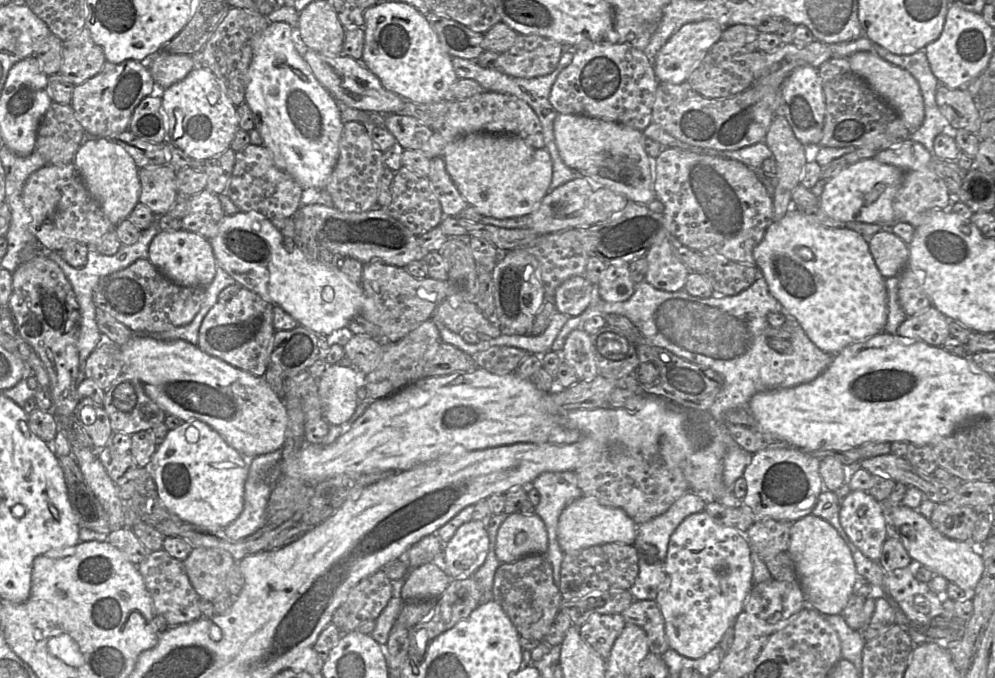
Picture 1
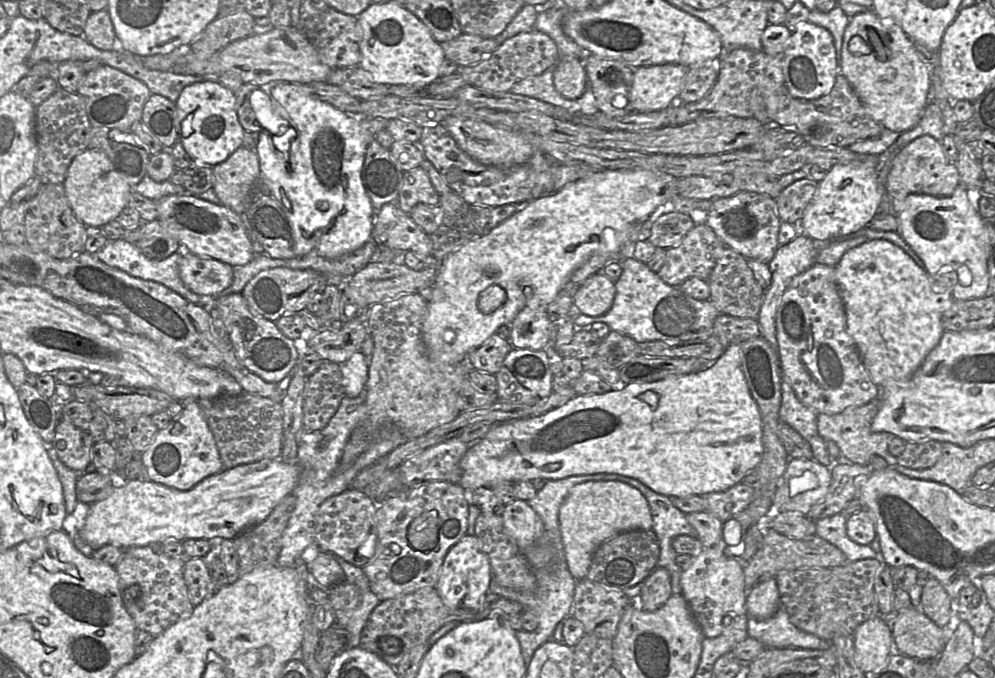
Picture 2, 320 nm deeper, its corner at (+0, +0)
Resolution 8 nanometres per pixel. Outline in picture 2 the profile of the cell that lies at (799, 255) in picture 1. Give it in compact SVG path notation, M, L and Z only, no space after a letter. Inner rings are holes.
M884 239L868 240L845 252L838 264L835 266L835 276L846 313L847 332L854 340L861 356L861 360L871 380L877 386L881 387L887 380L908 379L920 367L927 355L938 345L943 333L945 332L941 319L943 313L954 300L951 289L950 291L945 290L942 293L934 292L929 283L929 274L927 271L924 271L917 266L913 259L899 246Z

